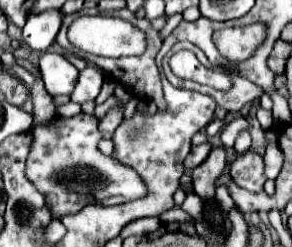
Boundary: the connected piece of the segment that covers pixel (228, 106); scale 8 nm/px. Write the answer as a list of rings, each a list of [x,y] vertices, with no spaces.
[[[169,56],[163,58],[163,72],[165,72],[167,80],[169,80],[173,86],[177,86],[177,88],[187,88],[187,90],[197,90],[197,92],[201,92],[201,94],[209,94],[209,96],[213,96],[213,98],[217,100],[217,104],[219,104],[221,108],[225,108],[227,112],[241,110],[245,104],[251,104],[251,102],[259,100],[259,98],[265,94],[265,90],[261,90],[261,86],[255,86],[253,82],[249,82],[249,80],[245,80],[245,78],[241,78],[241,76],[235,76],[235,74],[231,74],[231,84],[233,84],[231,90],[225,90],[225,92],[223,92],[223,90],[213,90],[213,88],[209,88],[209,86],[201,86],[201,84],[191,82],[191,80],[181,80],[181,78],[177,78],[177,76],[171,72],[167,60],[169,60]]]

